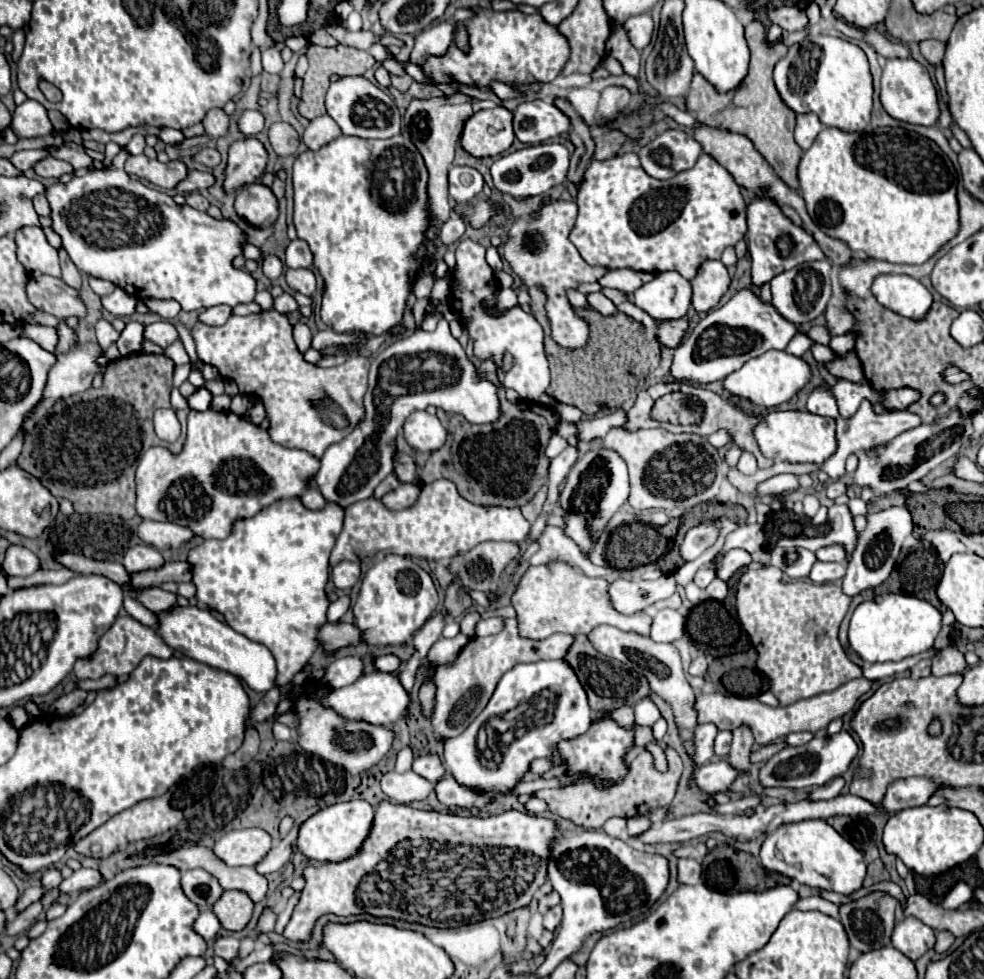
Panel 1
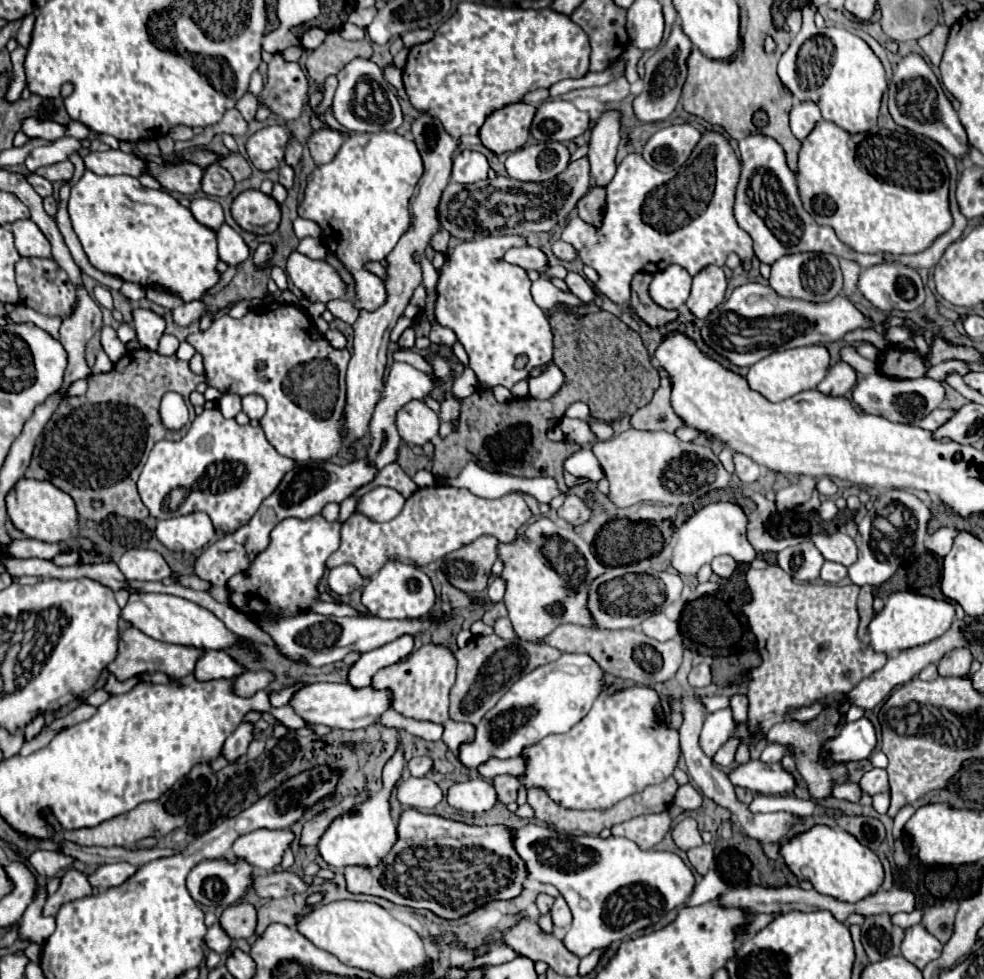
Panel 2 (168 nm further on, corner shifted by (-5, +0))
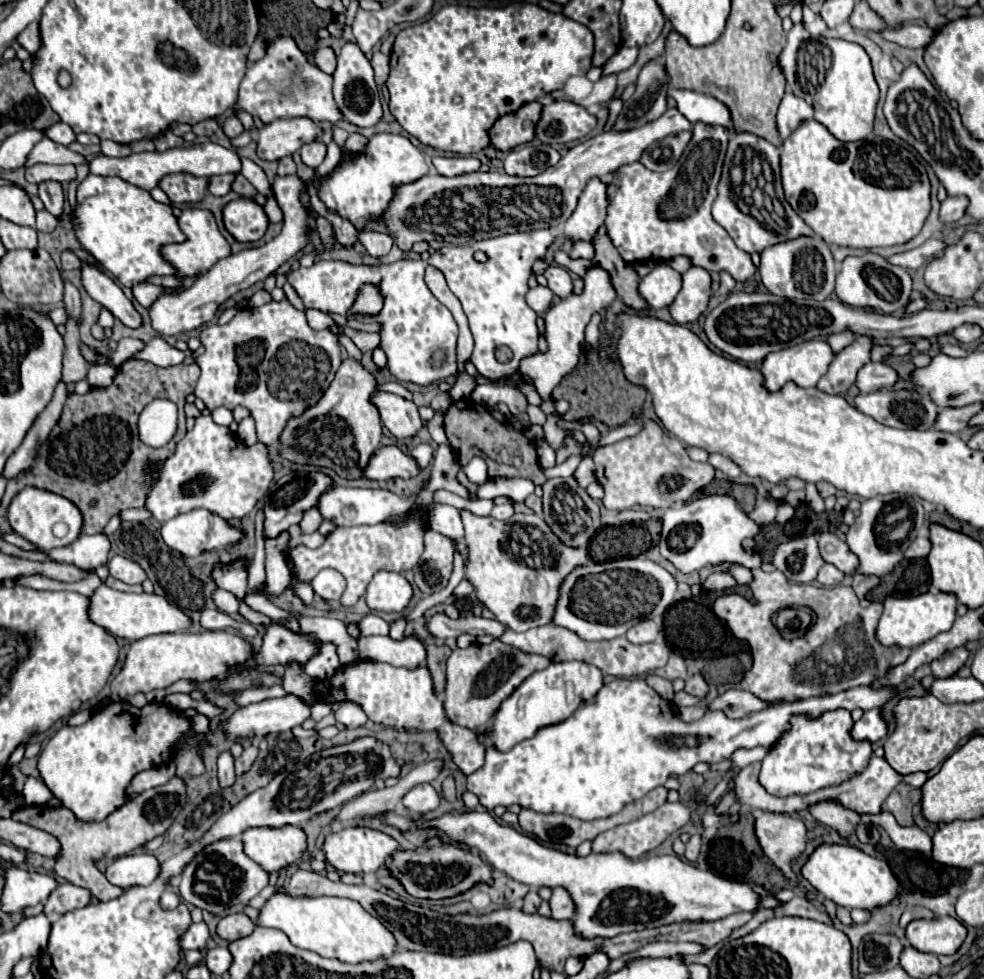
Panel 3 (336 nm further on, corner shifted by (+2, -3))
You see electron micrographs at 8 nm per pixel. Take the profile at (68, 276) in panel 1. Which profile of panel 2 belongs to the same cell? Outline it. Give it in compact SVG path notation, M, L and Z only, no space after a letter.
M83 286L77 288L77 298L79 298L77 310L63 320L59 330L59 340L69 354L69 366L65 370L61 394L65 394L75 380L87 378L91 374L91 368L85 362L85 344L101 328L99 304L93 298L89 298Z

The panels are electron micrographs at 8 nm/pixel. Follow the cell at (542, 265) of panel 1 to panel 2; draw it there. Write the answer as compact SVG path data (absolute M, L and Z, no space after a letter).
M555 242L553 252L561 260L573 260L575 258L575 248L571 244L565 244L565 242Z

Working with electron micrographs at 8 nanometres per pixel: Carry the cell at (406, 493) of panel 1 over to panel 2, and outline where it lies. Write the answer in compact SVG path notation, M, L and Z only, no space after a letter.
M375 486L371 492L363 494L357 500L355 512L375 522L387 522L387 520L393 520L403 510L403 506L405 506L405 498L397 490Z

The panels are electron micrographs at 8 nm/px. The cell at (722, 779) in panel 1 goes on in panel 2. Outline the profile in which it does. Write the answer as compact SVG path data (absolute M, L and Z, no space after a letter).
M751 760L743 766L737 766L729 774L729 780L733 782L733 786L743 786L749 788L751 792L769 794L769 796L793 794L793 788L797 786L793 774L783 770L781 762L765 764L761 760Z

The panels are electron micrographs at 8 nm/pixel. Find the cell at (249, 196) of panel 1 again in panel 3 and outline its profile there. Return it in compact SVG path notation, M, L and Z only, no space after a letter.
M240 197L224 207L224 225L236 241L250 243L264 237L268 229L268 217L264 207L254 199Z

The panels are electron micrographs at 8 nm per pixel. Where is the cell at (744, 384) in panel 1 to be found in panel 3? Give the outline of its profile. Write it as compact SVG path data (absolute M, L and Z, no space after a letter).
M812 339L784 351L768 353L760 365L764 387L770 393L780 391L788 381L798 387L816 387L832 359L832 349L824 339Z

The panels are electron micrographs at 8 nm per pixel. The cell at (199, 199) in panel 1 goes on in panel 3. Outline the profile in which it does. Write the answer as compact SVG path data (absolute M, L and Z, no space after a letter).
M186 207L186 209L182 209L178 223L180 223L180 229L184 231L184 235L186 235L186 241L180 243L180 245L174 245L174 251L166 251L166 247L164 247L164 257L176 267L178 277L204 275L204 271L208 271L208 267L212 267L218 259L230 255L230 245L222 237L222 233L218 231L216 219L210 211L198 209L198 207Z

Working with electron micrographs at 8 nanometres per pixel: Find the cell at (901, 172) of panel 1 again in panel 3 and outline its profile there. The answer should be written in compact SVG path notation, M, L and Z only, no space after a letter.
M804 121L780 147L782 185L788 203L798 217L814 229L826 243L854 249L874 249L902 245L914 239L932 205L930 205L930 179L920 157L892 141L838 141L822 123Z

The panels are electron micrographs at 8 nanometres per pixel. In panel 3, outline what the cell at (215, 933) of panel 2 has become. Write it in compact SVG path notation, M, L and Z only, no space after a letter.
M192 923L190 929L184 933L184 939L180 939L180 947L182 949L198 949L198 951L206 951L206 943L210 941L210 933L208 933L208 925L202 923Z

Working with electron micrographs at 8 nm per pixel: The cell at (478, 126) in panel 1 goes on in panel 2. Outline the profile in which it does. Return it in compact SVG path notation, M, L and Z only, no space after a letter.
M509 104L497 112L493 112L479 130L483 146L493 150L495 154L513 152L525 146L529 138L531 120L537 108L533 104Z

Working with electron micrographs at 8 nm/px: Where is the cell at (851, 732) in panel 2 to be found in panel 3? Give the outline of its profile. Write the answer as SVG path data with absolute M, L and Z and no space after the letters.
M876 707L876 709L864 711L862 719L854 723L850 735L856 741L870 741L870 743L880 741L886 735L886 723L880 717L880 709Z

